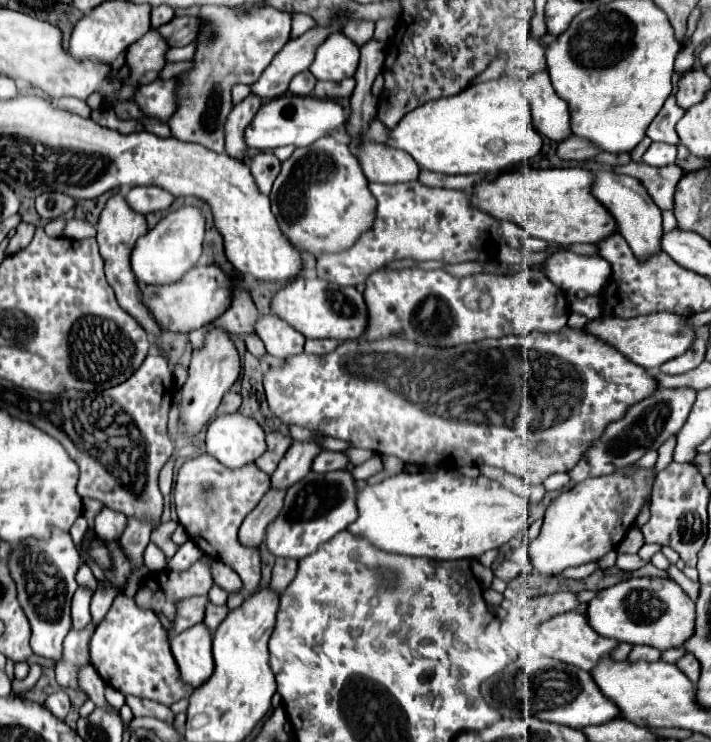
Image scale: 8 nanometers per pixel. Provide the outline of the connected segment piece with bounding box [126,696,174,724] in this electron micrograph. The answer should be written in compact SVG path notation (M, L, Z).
M126 696L126 704L132 708L134 716L152 716L158 720L166 720L168 724L174 724L174 712L158 702L152 700L142 700L136 696Z

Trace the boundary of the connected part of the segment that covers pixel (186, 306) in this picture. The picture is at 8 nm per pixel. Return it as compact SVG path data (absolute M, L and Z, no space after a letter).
M196 266L182 280L176 280L174 284L162 284L162 286L146 286L142 290L142 302L148 308L150 316L154 316L156 324L162 328L162 332L180 332L188 334L192 330L198 330L210 322L214 322L218 316L226 312L230 306L230 286L226 280L226 274L218 266Z

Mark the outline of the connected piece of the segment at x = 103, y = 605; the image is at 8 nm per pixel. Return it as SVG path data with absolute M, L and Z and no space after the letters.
M98 584L98 590L96 590L96 594L92 596L92 606L90 606L90 608L92 608L92 622L94 622L94 624L98 624L98 622L104 620L110 604L112 604L112 600L114 600L114 596L116 596L114 586L110 586L108 590L104 590L102 584Z

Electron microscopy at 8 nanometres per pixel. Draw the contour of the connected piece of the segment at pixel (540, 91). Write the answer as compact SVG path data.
M546 70L534 74L526 80L524 96L532 104L534 126L542 136L546 136L554 142L562 142L572 134L568 104L554 92Z

